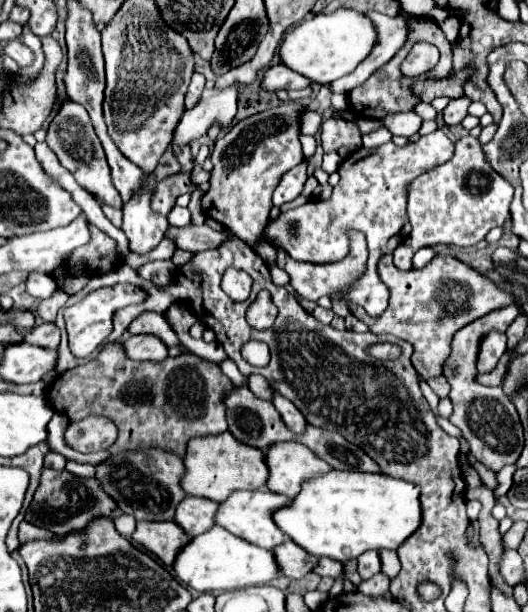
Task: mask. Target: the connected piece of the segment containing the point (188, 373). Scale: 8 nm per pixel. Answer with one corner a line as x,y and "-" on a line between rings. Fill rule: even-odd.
109,341
97,359
59,375
49,387
47,403
55,411
65,413
69,421
81,421
89,415
109,417
119,431
117,451
113,453
157,447
183,459
189,439
227,431
223,397
233,387
217,363
193,353
167,357
161,363
131,361
123,353
123,343

